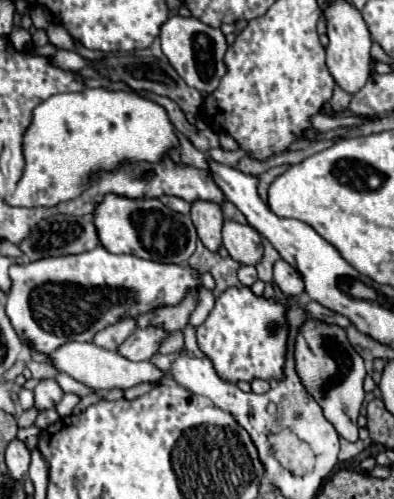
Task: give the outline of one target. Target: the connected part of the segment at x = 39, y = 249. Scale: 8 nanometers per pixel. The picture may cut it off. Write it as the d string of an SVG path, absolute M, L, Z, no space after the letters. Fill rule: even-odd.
M55 214L53 218L41 220L31 234L19 244L19 250L29 262L37 262L41 258L65 256L65 254L81 254L85 250L93 250L99 246L93 218L91 216L71 216L71 214Z

